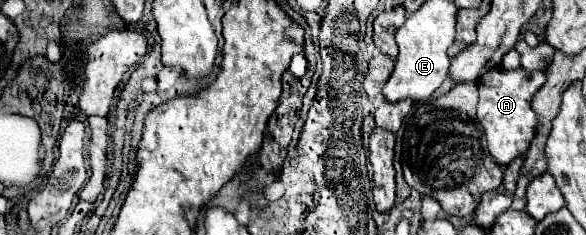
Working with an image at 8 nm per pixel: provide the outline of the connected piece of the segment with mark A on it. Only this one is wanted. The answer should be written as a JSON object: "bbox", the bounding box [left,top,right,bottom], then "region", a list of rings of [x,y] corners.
{"bbox":[478,68,546,168],"region":[[[492,68],[478,80],[478,120],[484,126],[488,150],[496,164],[502,168],[510,164],[516,156],[524,156],[532,136],[536,134],[536,114],[532,112],[532,96],[540,84],[544,84],[546,76],[540,70],[504,70]]]}

